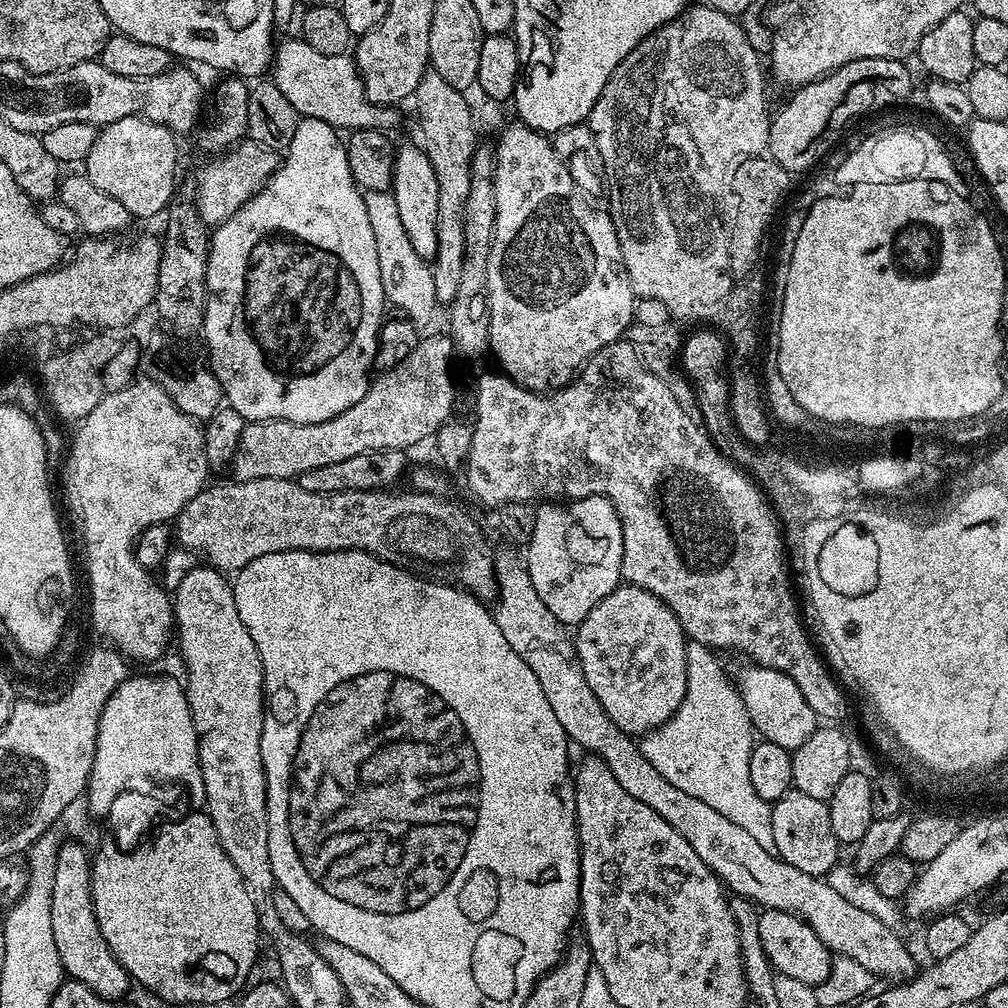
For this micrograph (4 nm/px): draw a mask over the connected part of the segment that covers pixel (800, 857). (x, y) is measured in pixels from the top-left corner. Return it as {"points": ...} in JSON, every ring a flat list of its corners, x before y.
{"points":[[793,790,772,805,772,825,774,826,772,848,775,855,790,866,802,870,802,874,827,877,828,872,841,859,842,845,834,834,834,826,830,826,830,810,825,801,810,798,810,794]]}

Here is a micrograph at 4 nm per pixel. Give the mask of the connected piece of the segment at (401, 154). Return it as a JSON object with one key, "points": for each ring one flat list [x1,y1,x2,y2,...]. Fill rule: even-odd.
{"points":[[419,143,399,145,392,161,392,187,390,189,394,202,398,202,398,214,402,217,402,227,406,230,406,238,410,238,410,246,414,246,414,251,426,261,431,261,438,250,438,178,434,178,434,166,430,166,430,158,426,155,423,147]]}

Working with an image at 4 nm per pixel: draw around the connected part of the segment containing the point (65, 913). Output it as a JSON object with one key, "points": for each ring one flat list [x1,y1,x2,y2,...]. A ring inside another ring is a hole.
{"points":[[80,842,61,843,57,852,50,894,50,926,54,930,54,946,58,950,58,959,71,979,90,986,94,994,107,1000,124,1000,127,997,130,977,118,958,114,958,110,946,106,946,106,938,102,938,92,901,90,852]]}

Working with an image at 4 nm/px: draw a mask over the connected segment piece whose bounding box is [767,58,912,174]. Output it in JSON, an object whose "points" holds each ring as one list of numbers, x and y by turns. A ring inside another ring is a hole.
{"points":[[858,58,827,72,820,80,800,85,771,117,767,155,789,174,806,171,827,150,832,135,843,124,852,124,867,113,903,105,908,100,906,98,912,92,912,76,906,65,904,60]]}

